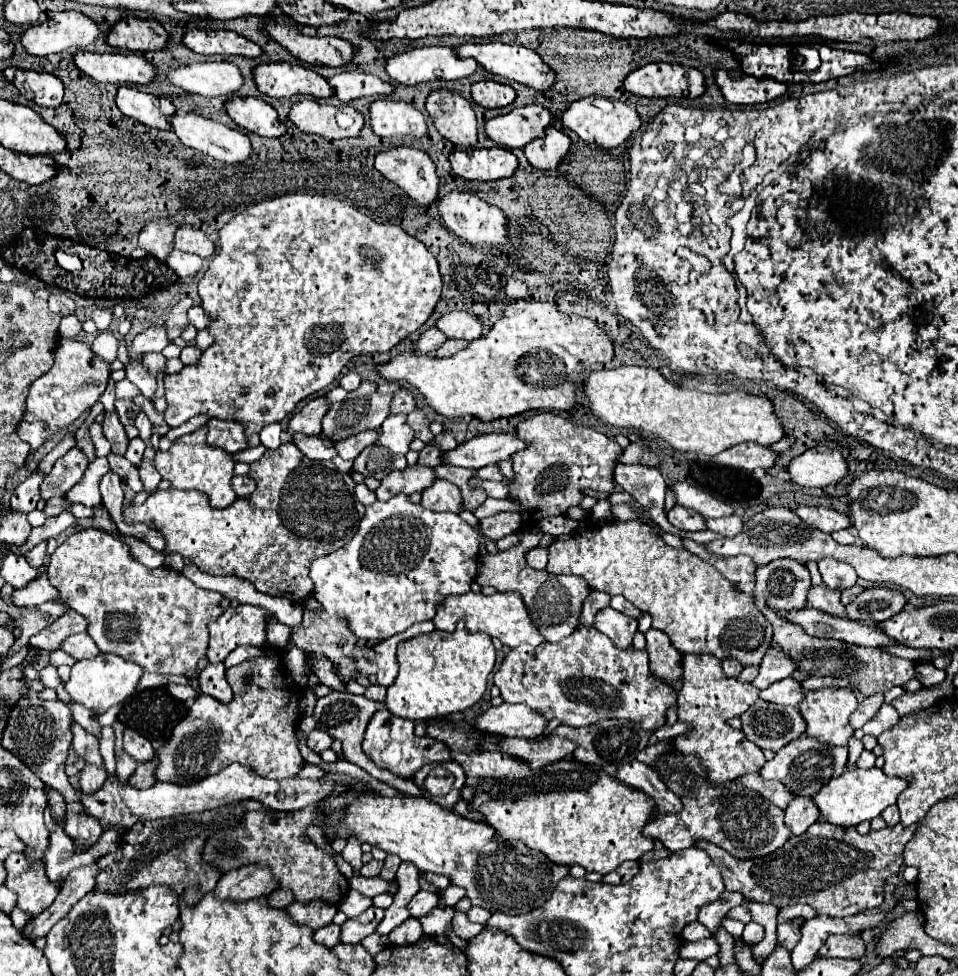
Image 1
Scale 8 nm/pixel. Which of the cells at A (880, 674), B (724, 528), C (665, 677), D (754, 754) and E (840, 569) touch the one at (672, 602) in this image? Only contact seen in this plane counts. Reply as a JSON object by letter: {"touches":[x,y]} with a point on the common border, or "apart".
{"A":{"touches":[768,622]},"B":"apart","C":{"touches":[668,638]},"D":{"touches":[703,652]},"E":"apart"}

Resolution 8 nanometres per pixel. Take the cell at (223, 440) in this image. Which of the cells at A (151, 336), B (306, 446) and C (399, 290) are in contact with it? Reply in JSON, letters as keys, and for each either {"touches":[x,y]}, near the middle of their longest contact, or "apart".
{"A":"apart","B":"apart","C":{"touches":[233,421]}}

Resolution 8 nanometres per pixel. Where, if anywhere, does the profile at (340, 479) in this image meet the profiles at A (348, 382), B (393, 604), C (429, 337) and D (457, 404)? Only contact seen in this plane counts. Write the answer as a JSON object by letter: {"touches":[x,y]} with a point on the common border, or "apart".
{"A":"apart","B":{"touches":[329,554]},"C":"apart","D":"apart"}

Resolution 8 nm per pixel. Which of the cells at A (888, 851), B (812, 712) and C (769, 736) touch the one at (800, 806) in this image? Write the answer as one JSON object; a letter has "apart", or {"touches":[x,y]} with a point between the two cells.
{"A":{"touches":[806,829]},"B":"apart","C":"apart"}

